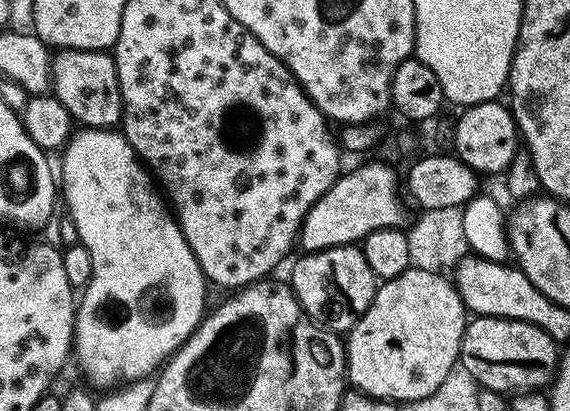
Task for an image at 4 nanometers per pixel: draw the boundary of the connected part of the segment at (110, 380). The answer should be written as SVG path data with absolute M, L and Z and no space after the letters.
M88 127L76 130L71 138L68 139L66 147L62 148L62 155L61 199L62 202L63 199L67 202L66 214L75 222L76 231L79 234L78 242L82 243L85 249L89 249L89 257L93 257L91 280L87 282L86 287L82 288L81 298L78 300L75 309L73 359L79 362L79 367L83 370L84 377L92 383L92 385L90 384L92 388L103 387L99 389L113 389L124 383L132 383L134 379L146 379L152 373L158 372L164 362L170 359L182 347L183 343L194 333L196 327L205 318L205 312L208 310L206 307L209 284L203 275L203 270L197 261L197 257L191 252L189 245L185 241L183 230L179 228L174 214L169 210L164 196L157 190L156 184L153 182L152 176L149 174L143 160L139 158L131 142L123 136L122 130L105 127Z

